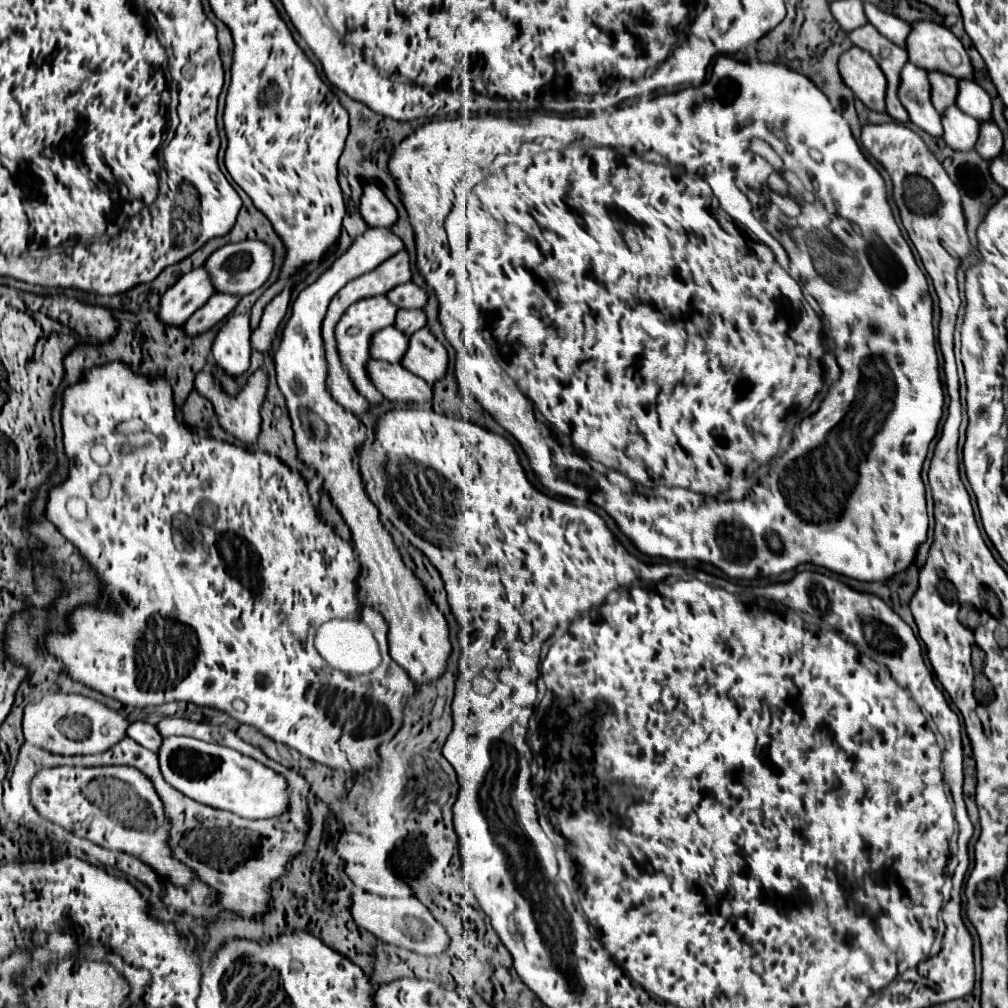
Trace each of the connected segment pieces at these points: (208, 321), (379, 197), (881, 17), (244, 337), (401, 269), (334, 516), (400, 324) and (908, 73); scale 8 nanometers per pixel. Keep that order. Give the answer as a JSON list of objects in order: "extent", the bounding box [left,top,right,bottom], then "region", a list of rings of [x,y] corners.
[{"extent":[184,292,240,334],"region":[[[220,292],[214,294],[200,310],[196,310],[184,324],[188,334],[202,334],[204,330],[210,330],[214,324],[218,324],[222,318],[226,318],[236,304],[240,302],[238,294],[228,294]]]},{"extent":[360,184,398,228],"region":[[[368,184],[364,188],[362,204],[360,204],[360,214],[362,214],[362,218],[366,220],[366,224],[370,228],[376,228],[376,226],[392,228],[394,222],[398,220],[396,208],[384,196],[384,192],[378,186],[374,186],[374,184]]]},{"extent":[864,4,912,48],"region":[[[864,4],[866,8],[866,16],[868,16],[868,22],[880,32],[884,34],[888,40],[892,40],[894,44],[898,44],[900,48],[906,48],[906,40],[912,32],[912,24],[904,22],[902,18],[896,18],[894,14],[886,14],[882,10],[878,10],[876,6],[872,4]]]},{"extent":[212,314,252,376],"region":[[[240,314],[230,316],[214,340],[212,346],[214,362],[232,376],[244,374],[250,366],[250,352],[252,352],[250,334],[252,332],[248,314]]]},{"extent":[330,250,410,306],"region":[[[400,250],[372,272],[350,280],[330,302],[330,306],[350,306],[362,298],[388,294],[394,286],[410,282],[410,258],[406,250]]]},{"extent":[318,492,351,542],"region":[[[322,492],[322,497],[318,505],[318,510],[320,510],[320,516],[322,519],[327,522],[329,525],[334,525],[337,533],[344,538],[344,540],[350,542],[351,532],[348,525],[343,520],[341,514],[334,506],[333,502],[328,493]]]},{"extent":[394,310,426,334],"region":[[[398,310],[394,326],[406,334],[414,334],[416,330],[426,326],[426,314],[424,310]]]},{"extent":[900,62,942,138],"region":[[[908,62],[902,70],[900,102],[910,114],[910,120],[928,132],[930,136],[942,138],[942,116],[932,104],[932,86],[928,82],[928,70]]]}]

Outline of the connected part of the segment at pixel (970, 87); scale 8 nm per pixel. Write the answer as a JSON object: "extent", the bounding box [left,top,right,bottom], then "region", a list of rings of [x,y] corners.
{"extent":[956,80,992,124],"region":[[[972,80],[958,82],[958,98],[956,106],[968,116],[976,118],[980,124],[992,122],[992,98],[984,88],[980,88]]]}

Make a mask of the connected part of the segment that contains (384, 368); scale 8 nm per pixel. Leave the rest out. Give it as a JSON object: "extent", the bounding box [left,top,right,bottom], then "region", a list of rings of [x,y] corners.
{"extent":[368,360,432,404],"region":[[[370,360],[368,374],[372,374],[372,382],[390,402],[426,404],[432,400],[432,384],[420,380],[420,376],[408,372],[402,364]]]}

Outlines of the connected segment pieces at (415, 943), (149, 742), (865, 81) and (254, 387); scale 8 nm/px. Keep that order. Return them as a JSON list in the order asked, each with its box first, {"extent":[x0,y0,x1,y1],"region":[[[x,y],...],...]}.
[{"extent":[352,892,450,956],"region":[[[364,892],[364,894],[354,894],[352,902],[354,902],[352,914],[354,914],[356,922],[362,928],[370,930],[372,934],[380,936],[386,944],[394,944],[394,946],[400,946],[400,948],[406,948],[406,950],[412,950],[412,952],[424,954],[424,956],[440,956],[446,952],[446,948],[450,944],[446,928],[416,898],[396,900],[396,898],[382,898],[382,896]]]},{"extent":[128,722,162,752],"region":[[[134,722],[130,728],[128,728],[128,736],[132,740],[136,740],[140,746],[152,750],[152,752],[158,752],[160,746],[162,746],[162,736],[158,732],[158,728],[154,724],[148,724],[148,722]]]},{"extent":[838,46,886,110],"region":[[[852,46],[840,56],[838,68],[842,80],[852,88],[856,98],[860,98],[870,110],[886,110],[886,76],[866,50]]]},{"extent":[194,368,268,446],"region":[[[264,368],[256,370],[254,374],[250,374],[248,380],[246,380],[246,384],[242,386],[242,390],[240,390],[236,396],[228,394],[228,392],[222,388],[222,384],[216,382],[214,374],[210,374],[210,372],[206,372],[206,370],[202,370],[202,372],[196,374],[196,378],[194,378],[194,388],[196,388],[204,398],[212,400],[214,410],[216,410],[216,416],[218,416],[218,424],[220,424],[228,434],[232,434],[234,438],[238,438],[240,442],[244,442],[244,444],[248,444],[248,446],[254,446],[254,442],[258,440],[258,434],[260,434],[260,424],[262,424],[262,414],[260,414],[260,412],[262,412],[262,404],[264,404],[264,400],[266,400],[264,394],[268,394],[268,372],[266,372]]]}]

